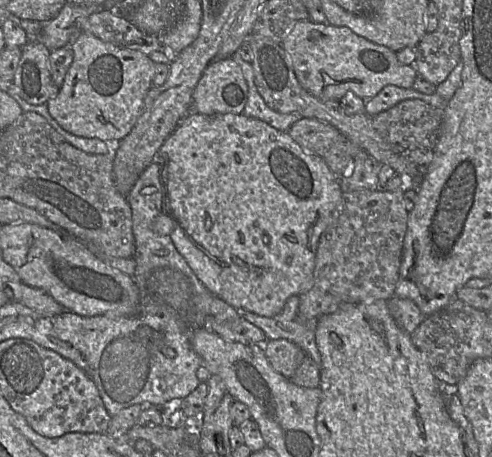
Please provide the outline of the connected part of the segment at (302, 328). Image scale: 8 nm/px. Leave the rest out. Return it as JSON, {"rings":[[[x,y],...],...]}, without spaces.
{"rings":[[[299,296],[289,297],[282,311],[273,317],[265,317],[245,310],[237,311],[240,316],[261,328],[268,339],[282,338],[298,345],[320,367],[321,356],[315,338],[318,318],[311,318],[305,322],[298,320]]]}

